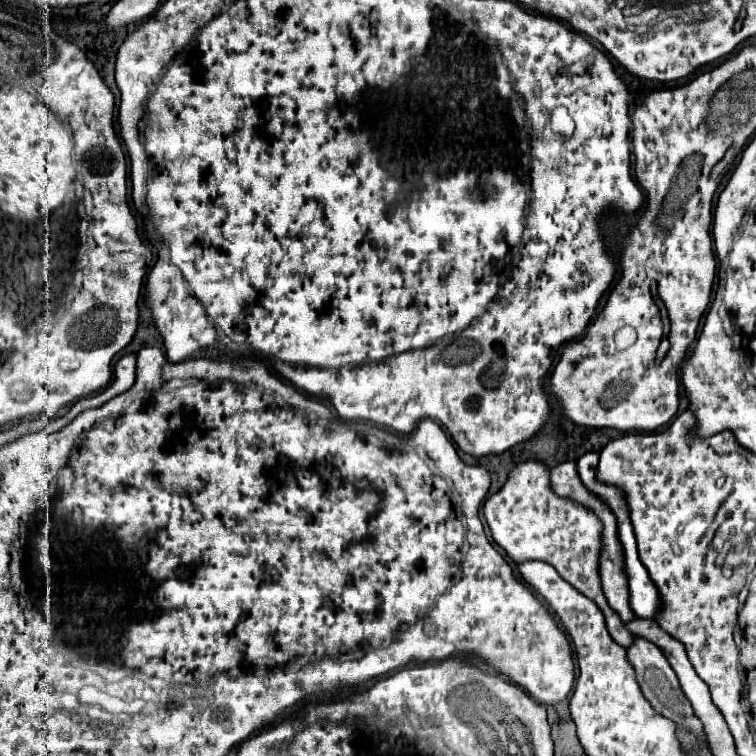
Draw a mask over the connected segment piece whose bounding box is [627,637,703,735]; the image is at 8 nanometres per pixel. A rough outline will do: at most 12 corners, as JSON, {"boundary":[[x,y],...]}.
{"boundary":[[627,647],[643,695],[663,717],[703,735],[663,651]]}

